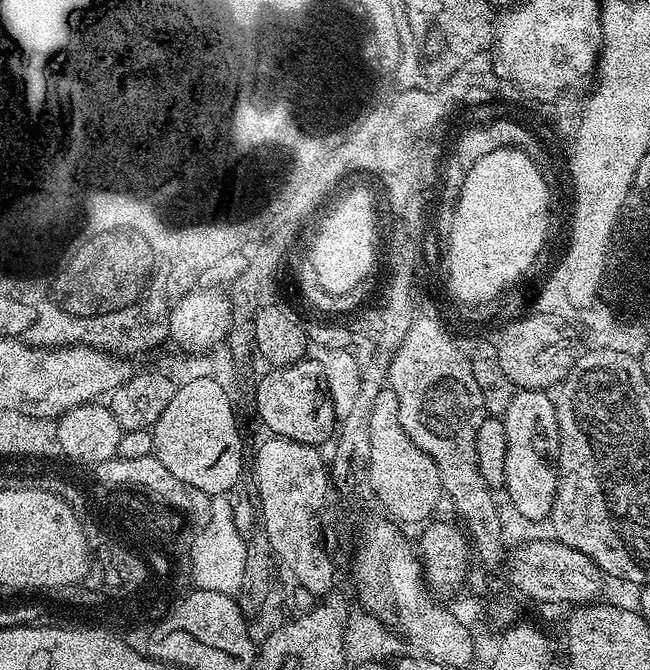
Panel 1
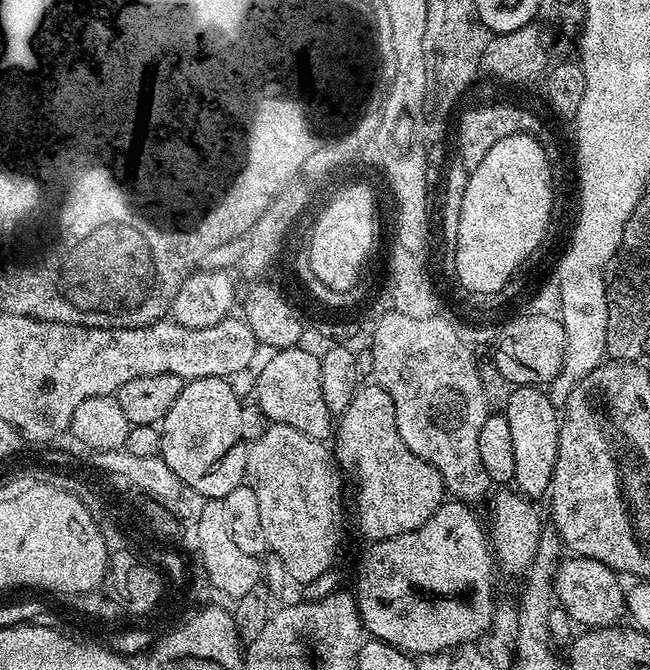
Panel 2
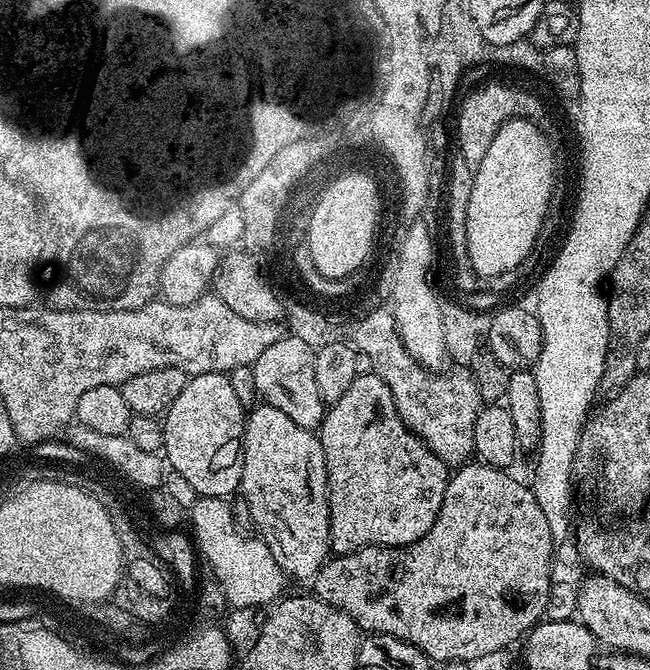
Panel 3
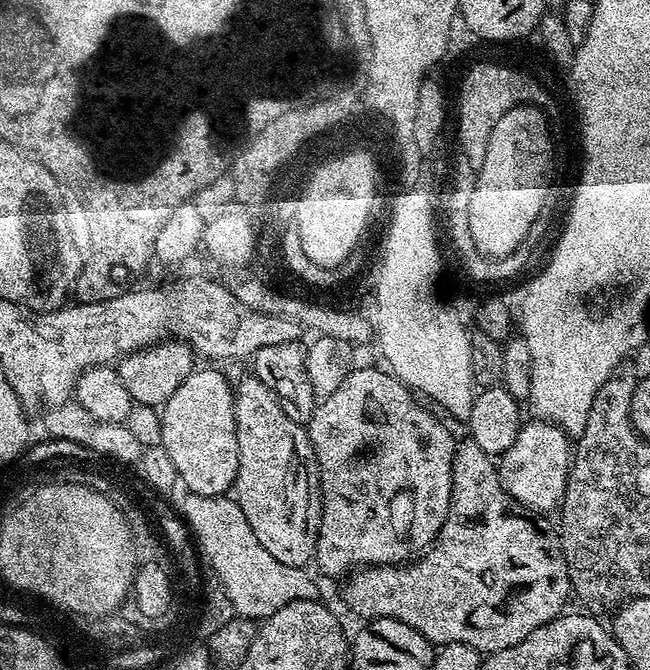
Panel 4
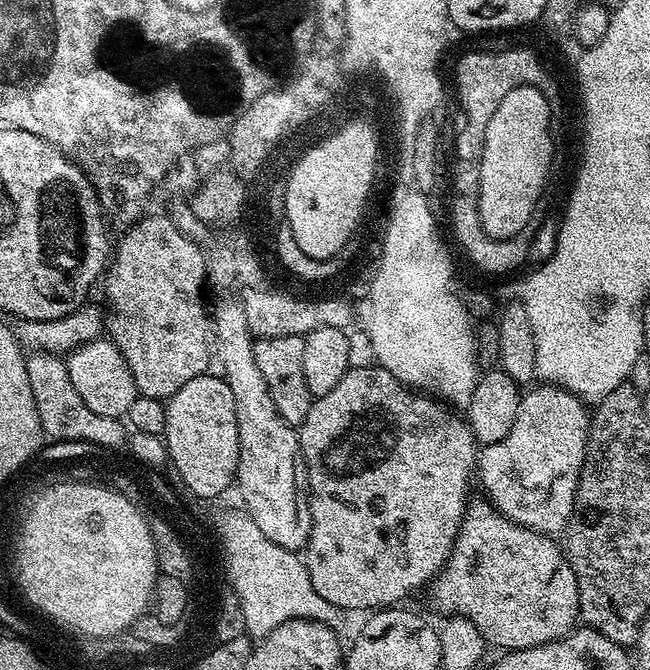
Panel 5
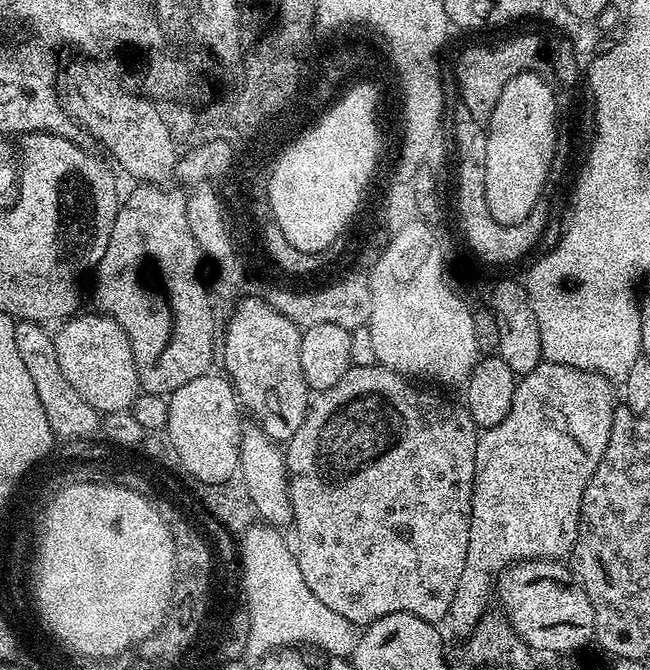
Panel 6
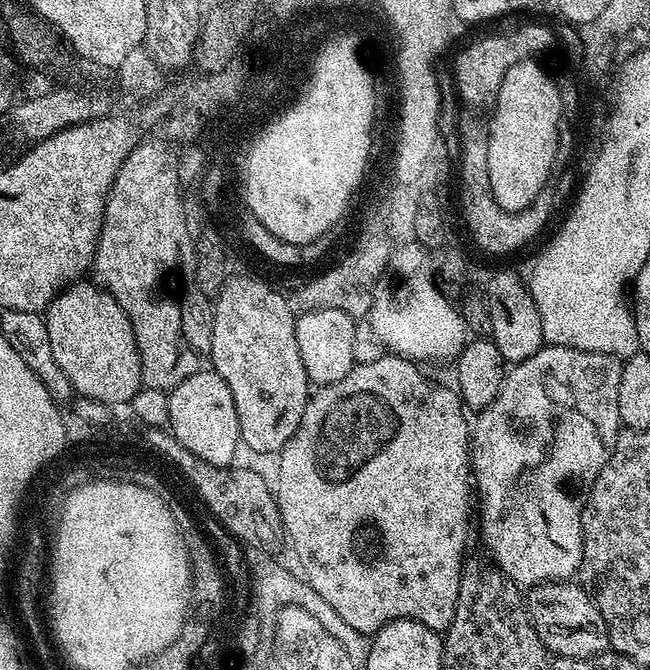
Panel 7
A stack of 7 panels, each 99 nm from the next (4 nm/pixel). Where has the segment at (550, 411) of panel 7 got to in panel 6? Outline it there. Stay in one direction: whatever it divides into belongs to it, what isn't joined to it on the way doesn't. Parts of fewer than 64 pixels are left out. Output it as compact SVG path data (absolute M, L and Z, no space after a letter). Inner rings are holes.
M542 362L534 370L530 370L530 374L526 374L525 376L517 379L516 389L514 390L514 402L510 402L510 414L506 414L506 418L502 418L502 422L498 422L498 426L485 428L479 433L476 442L476 477L474 478L474 486L472 487L472 517L470 518L470 538L472 541L468 543L468 549L466 550L466 566L462 566L462 578L458 578L458 590L454 594L454 602L450 602L450 610L446 617L446 625L448 624L449 630L456 635L456 638L466 637L472 633L474 629L476 629L482 615L480 603L482 603L487 596L490 596L490 593L494 588L494 574L503 572L504 569L511 567L520 560L560 560L561 558L567 557L569 553L571 553L572 547L576 545L576 535L580 529L580 507L582 506L582 494L586 490L586 482L590 482L590 478L594 474L594 470L598 470L598 466L606 454L606 446L608 445L608 439L610 438L610 426L612 425L612 409L614 407L614 401L612 401L612 388L608 384L611 384L609 377L599 376L596 372L587 372L581 368L566 366L565 364L549 364L547 362Z

